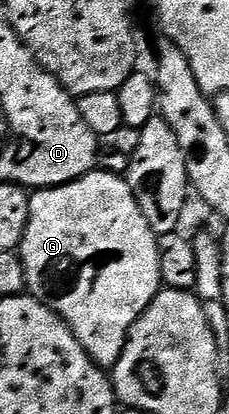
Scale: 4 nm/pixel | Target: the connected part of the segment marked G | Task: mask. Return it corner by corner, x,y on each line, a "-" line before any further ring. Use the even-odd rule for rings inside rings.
98,169
90,171
88,175
83,175
79,179
74,179
72,183
66,183
60,187
44,187
36,190
31,195
29,225
25,229
23,243
17,252
23,264
26,290
34,295
35,298
41,300
48,309
56,311
66,321
67,328
75,334
77,341
85,349
85,353
89,353
91,360
104,369
114,368
115,362
121,357
121,353
125,349
127,334
131,332
131,327
139,320
141,313
145,313
145,309
159,295
163,287
159,253
159,241
156,233
149,225
149,221
145,221
145,213
141,213
141,209
129,189
126,178

